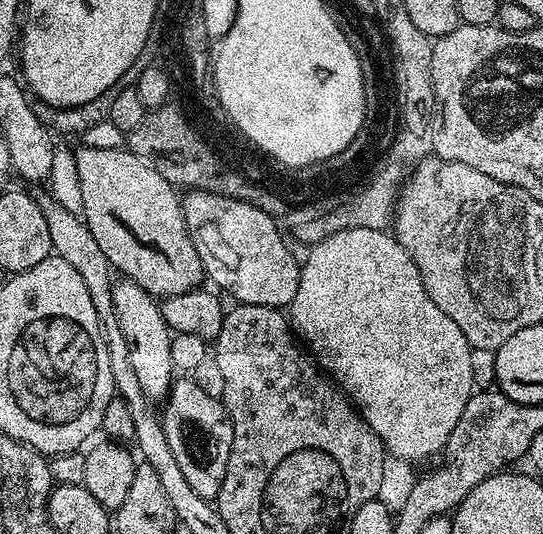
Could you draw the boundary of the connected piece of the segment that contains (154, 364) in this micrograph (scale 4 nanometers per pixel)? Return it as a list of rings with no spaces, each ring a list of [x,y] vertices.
[[[124,278],[114,283],[113,298],[115,316],[126,339],[128,357],[131,358],[135,375],[139,378],[140,389],[150,402],[164,401],[173,386],[175,369],[171,362],[173,336],[161,313],[160,303],[150,292],[143,290],[143,286]]]

